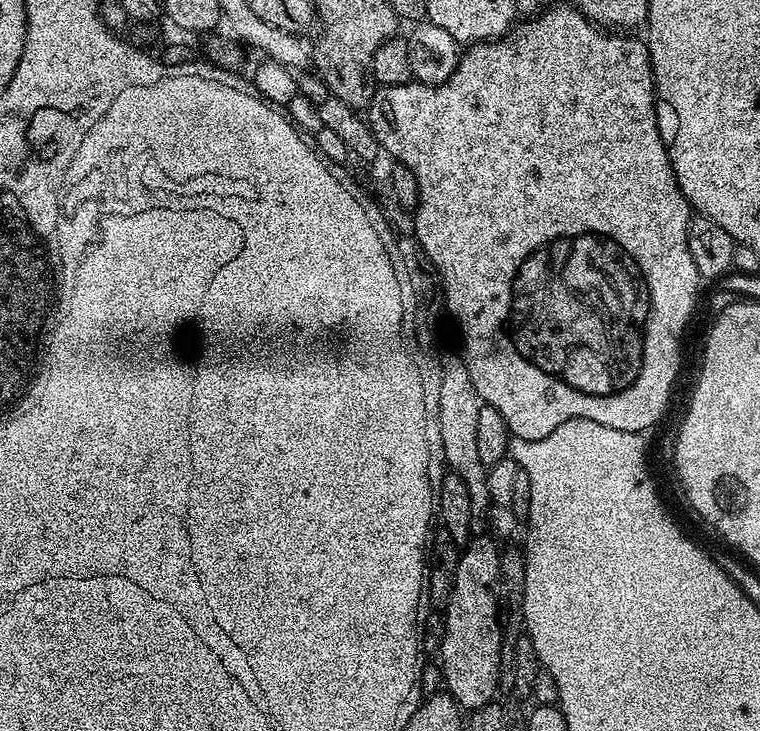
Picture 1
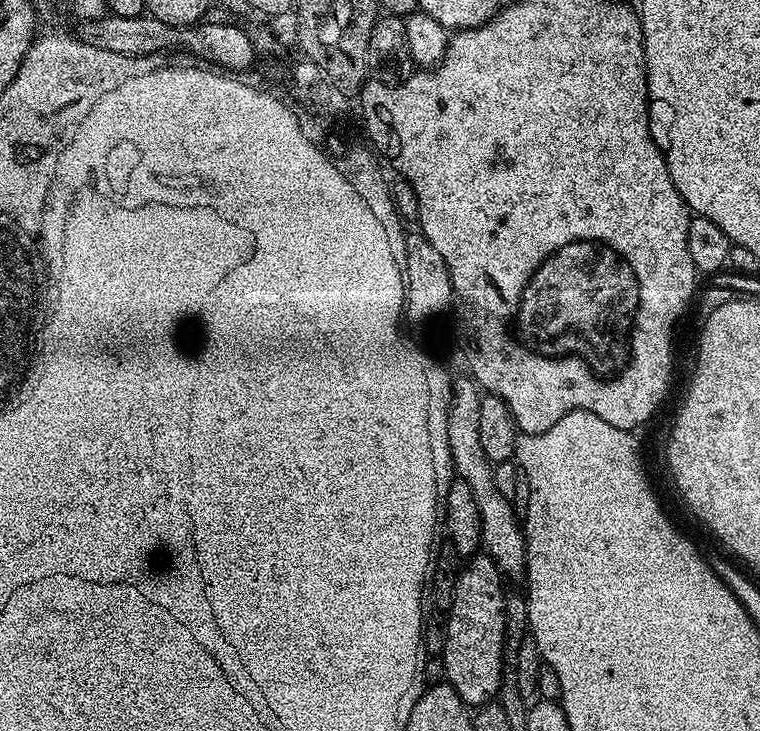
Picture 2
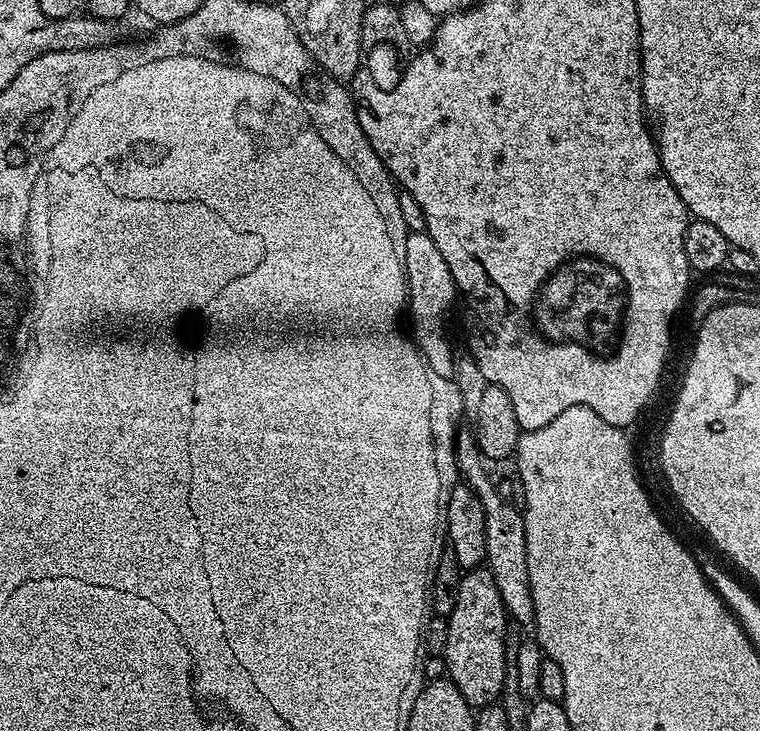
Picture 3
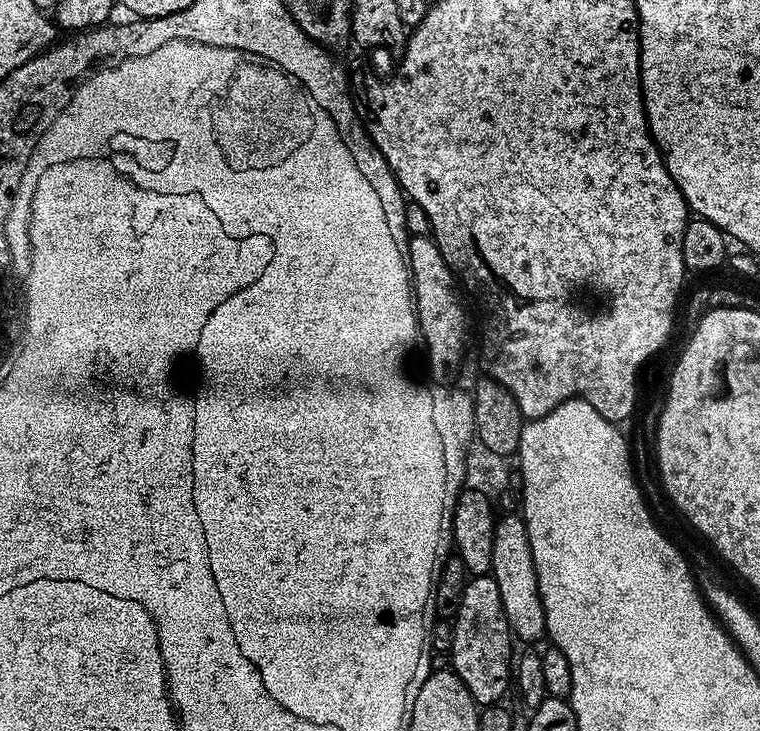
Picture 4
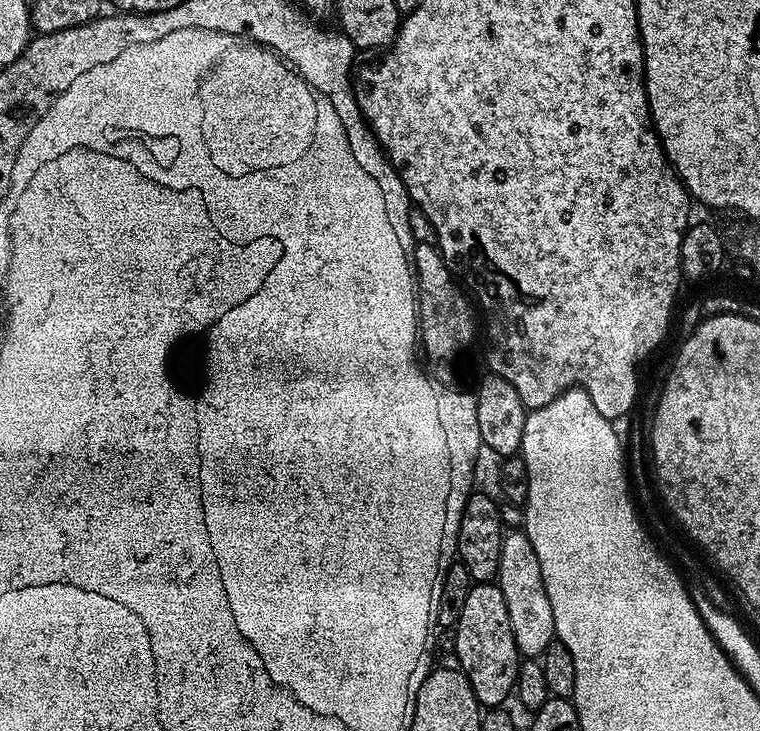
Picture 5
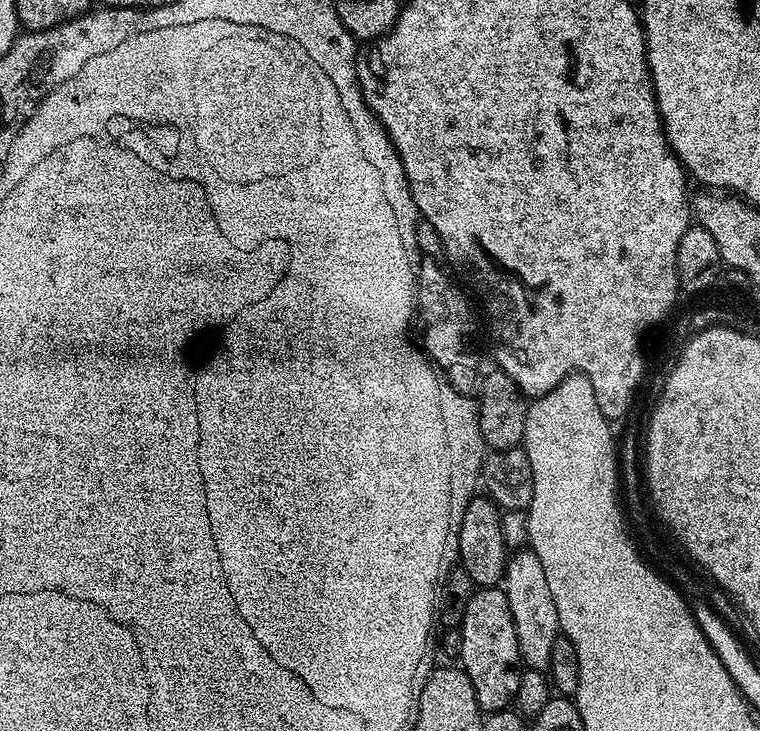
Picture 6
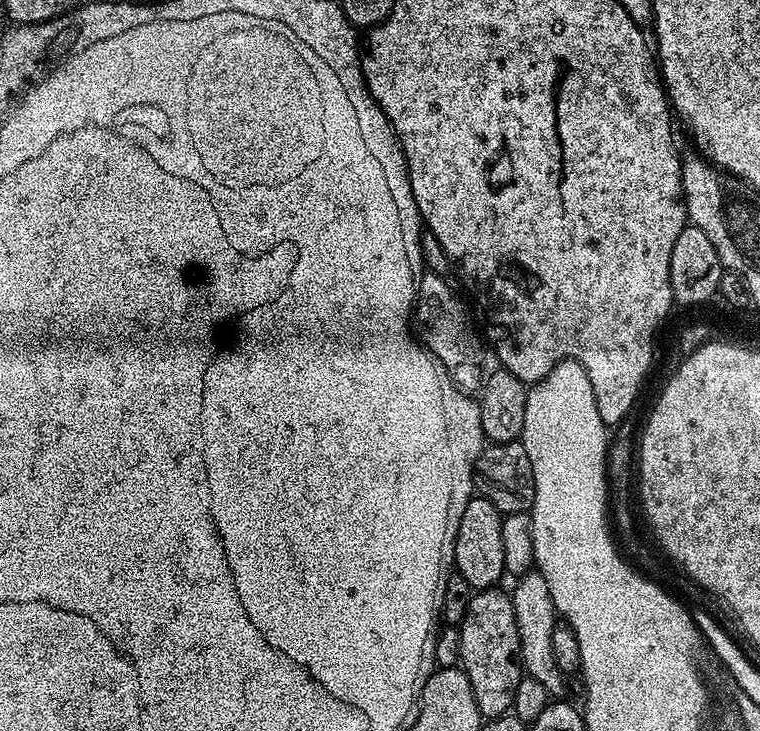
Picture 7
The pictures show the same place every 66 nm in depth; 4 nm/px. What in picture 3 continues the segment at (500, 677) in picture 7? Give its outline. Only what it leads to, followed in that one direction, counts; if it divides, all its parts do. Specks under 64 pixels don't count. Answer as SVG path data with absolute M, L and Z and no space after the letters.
M487 567L474 568L461 575L454 610L446 619L448 637L442 660L448 663L447 679L458 686L462 698L466 698L473 709L479 710L497 703L501 699L498 694L500 678L506 674L510 617L504 610L502 594L498 594L498 582L494 582L494 574Z

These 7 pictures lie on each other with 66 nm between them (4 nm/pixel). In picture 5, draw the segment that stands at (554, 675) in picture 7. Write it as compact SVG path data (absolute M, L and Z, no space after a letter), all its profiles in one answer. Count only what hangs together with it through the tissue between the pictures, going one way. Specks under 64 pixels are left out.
M512 530L505 535L498 562L496 580L506 598L506 610L510 610L510 630L514 630L514 642L521 657L539 658L546 646L556 640L554 610L550 610L550 598L546 598L546 586L542 586L542 570L538 566L538 554L530 546L530 538L523 530Z

